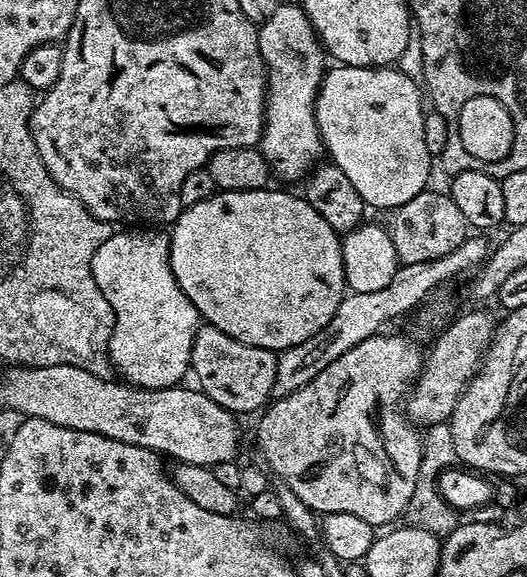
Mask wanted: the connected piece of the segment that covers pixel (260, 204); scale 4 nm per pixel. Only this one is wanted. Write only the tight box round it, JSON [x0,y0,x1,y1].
[169,188,347,352]

